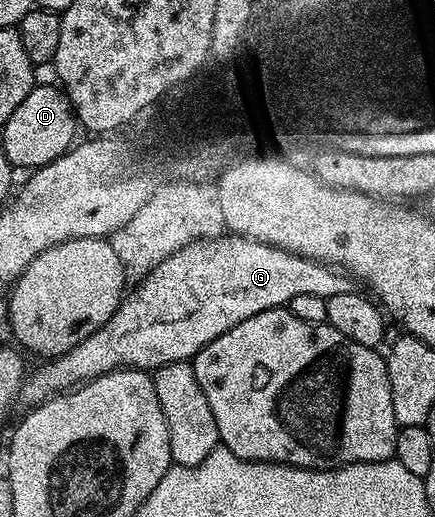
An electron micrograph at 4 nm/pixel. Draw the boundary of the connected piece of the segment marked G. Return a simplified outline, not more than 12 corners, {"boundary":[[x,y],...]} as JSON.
{"boundary":[[235,233],[179,248],[26,377],[32,408],[152,372],[340,268]]}

